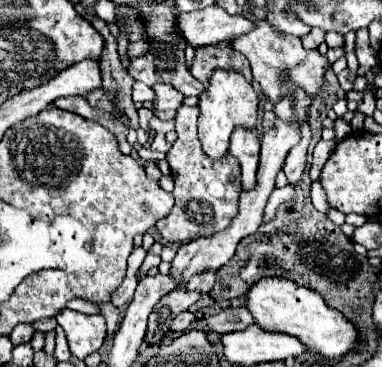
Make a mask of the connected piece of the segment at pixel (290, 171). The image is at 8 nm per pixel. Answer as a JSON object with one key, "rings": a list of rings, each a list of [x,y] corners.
{"rings":[[[302,124],[302,140],[298,146],[294,146],[286,158],[284,164],[284,172],[290,184],[298,184],[302,178],[302,172],[306,168],[306,150],[308,150],[308,142],[310,142],[312,134],[310,134],[310,126]]]}

